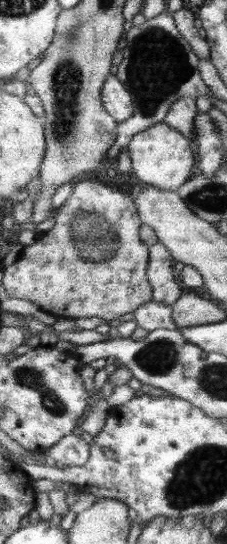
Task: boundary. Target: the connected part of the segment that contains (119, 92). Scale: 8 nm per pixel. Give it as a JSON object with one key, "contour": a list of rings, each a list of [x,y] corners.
{"contour":[[[108,75],[102,90],[102,102],[106,112],[118,122],[124,122],[133,115],[134,102],[124,83],[116,75]]]}

